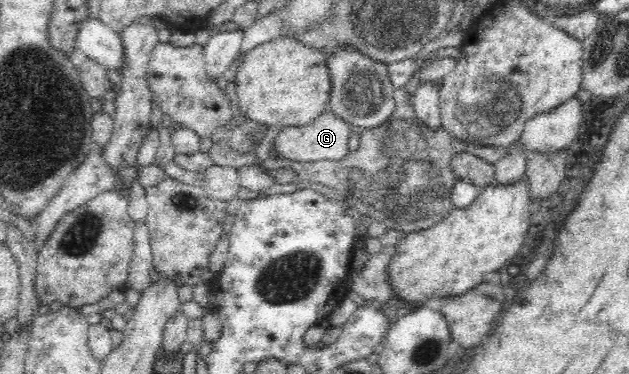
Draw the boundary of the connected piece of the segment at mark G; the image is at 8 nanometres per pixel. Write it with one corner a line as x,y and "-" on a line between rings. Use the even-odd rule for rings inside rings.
323,112
315,120
296,127
280,127
274,139
273,155
284,161
315,162
318,160
341,160
348,152
351,125
331,112

